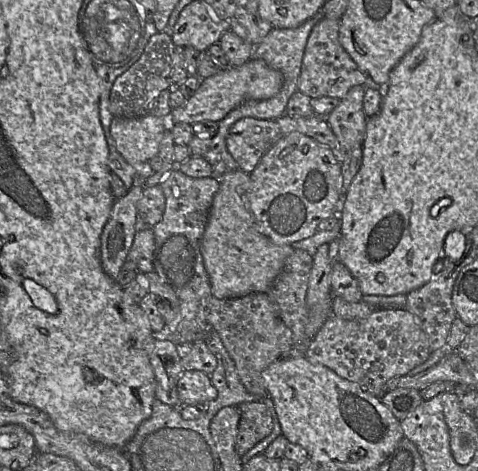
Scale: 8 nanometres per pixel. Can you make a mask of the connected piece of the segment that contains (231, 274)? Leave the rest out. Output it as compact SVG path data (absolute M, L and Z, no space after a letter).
M240 169L226 173L219 184L200 243L212 295L222 300L244 297L250 293L268 293L294 248L292 245L275 244L259 232L248 202L248 173Z

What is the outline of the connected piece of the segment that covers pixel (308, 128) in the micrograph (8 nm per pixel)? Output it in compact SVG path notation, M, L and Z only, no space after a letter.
M284 114L275 121L283 135L291 132L300 132L318 143L328 146L337 155L338 140L327 123L327 116L292 117Z

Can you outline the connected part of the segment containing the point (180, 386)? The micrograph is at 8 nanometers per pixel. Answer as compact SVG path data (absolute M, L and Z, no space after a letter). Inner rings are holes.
M183 370L177 383L177 392L180 405L204 404L217 397L211 377L197 370Z

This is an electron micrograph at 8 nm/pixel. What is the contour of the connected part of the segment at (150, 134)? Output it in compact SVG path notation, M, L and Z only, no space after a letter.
M147 114L141 118L114 117L110 132L121 156L130 164L150 161L158 155L160 142L165 130L171 130L170 118Z

